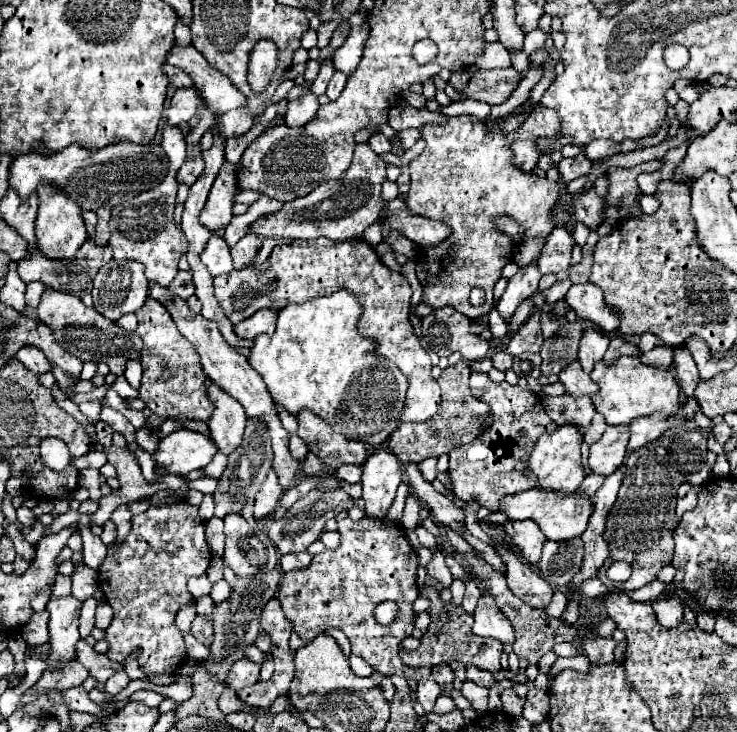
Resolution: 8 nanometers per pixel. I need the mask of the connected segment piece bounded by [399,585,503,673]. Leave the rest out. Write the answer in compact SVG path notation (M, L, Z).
M423 585L421 595L429 599L431 607L427 609L431 615L431 623L425 629L421 637L421 645L415 651L399 651L401 659L411 665L411 667L437 667L437 665L449 665L451 661L459 661L463 665L475 665L485 671L499 671L501 669L501 655L503 655L503 645L497 639L487 639L487 637L477 637L471 633L473 617L463 611L463 607L455 607L453 603L447 603L441 599L439 589L435 585Z

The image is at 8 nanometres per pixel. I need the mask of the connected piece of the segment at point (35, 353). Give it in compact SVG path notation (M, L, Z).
M21 347L21 351L17 351L15 355L29 371L33 373L47 373L51 371L51 365L47 361L47 357L37 349L37 347Z

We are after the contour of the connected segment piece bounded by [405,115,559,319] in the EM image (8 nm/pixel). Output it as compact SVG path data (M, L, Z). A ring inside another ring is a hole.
M461 115L451 117L447 125L423 125L423 139L427 141L425 151L411 161L411 187L405 197L407 209L413 215L429 217L433 221L445 221L447 227L451 227L451 235L431 247L421 249L421 257L425 259L425 267L429 267L429 275L423 283L423 303L427 303L433 309L451 305L459 313L475 319L479 315L485 315L493 307L493 285L501 277L503 267L515 257L513 243L509 243L509 235L501 235L497 227L493 227L493 219L501 219L501 215L509 215L509 219L517 219L521 227L525 227L525 235L521 235L521 243L529 239L543 239L551 235L555 229L553 223L553 207L557 203L559 195L559 183L541 179L533 173L523 173L513 165L511 155L511 143L505 139L503 131L487 131L485 121L473 117L473 115ZM473 287L485 289L485 303L479 307L473 307L469 303L469 291Z

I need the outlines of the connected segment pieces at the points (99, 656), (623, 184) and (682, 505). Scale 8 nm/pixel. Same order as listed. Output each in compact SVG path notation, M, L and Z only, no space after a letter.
M83 639L77 641L77 659L89 669L89 675L93 679L97 679L97 683L105 683L113 673L125 671L125 667L121 663L111 661L109 657L105 657L103 653L97 653L93 647L89 647Z
M661 159L641 163L631 169L609 169L609 193L607 193L607 205L617 205L621 209L621 219L639 217L643 215L637 205L637 195L641 193L637 187L637 175L639 173L651 173L661 167Z
M693 485L691 491L683 499L677 499L677 517L681 517L685 511L691 511L697 505L699 489L701 489L701 485Z

